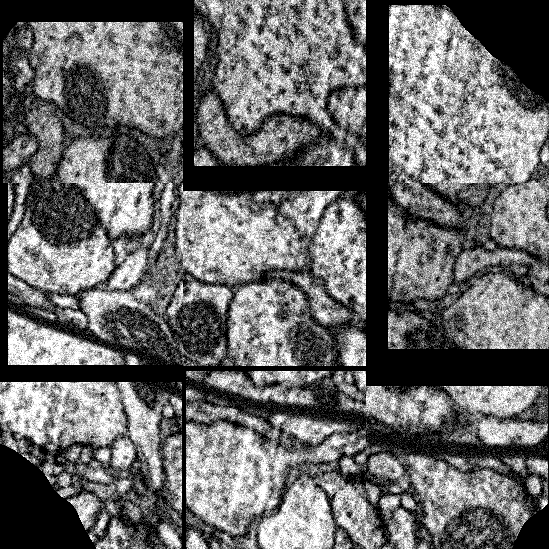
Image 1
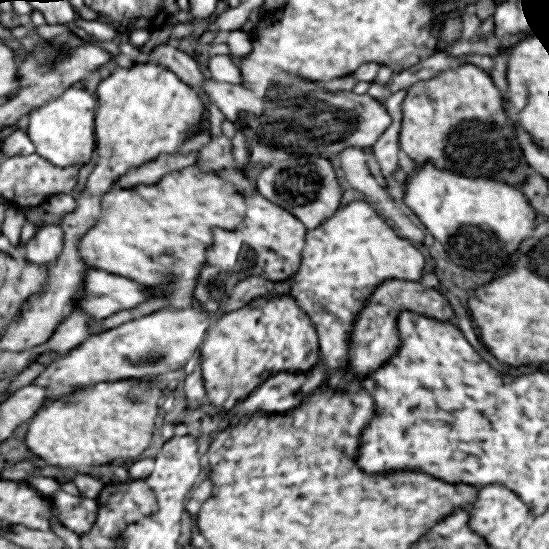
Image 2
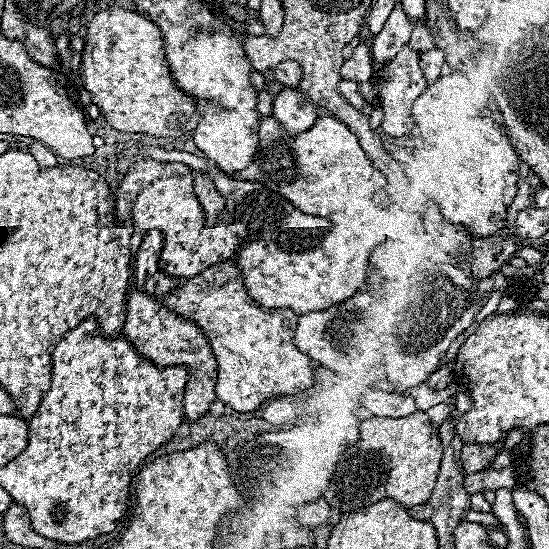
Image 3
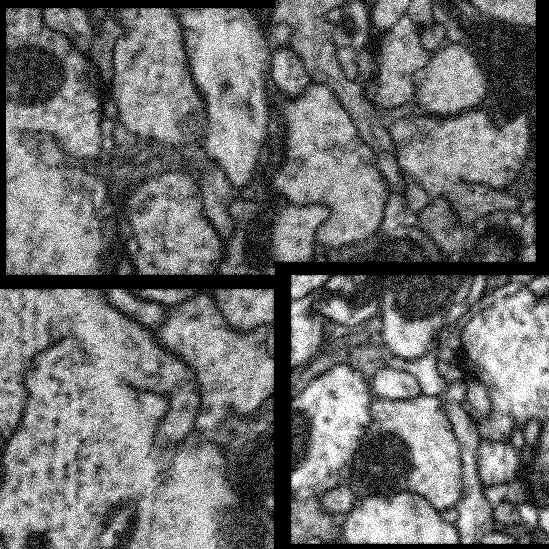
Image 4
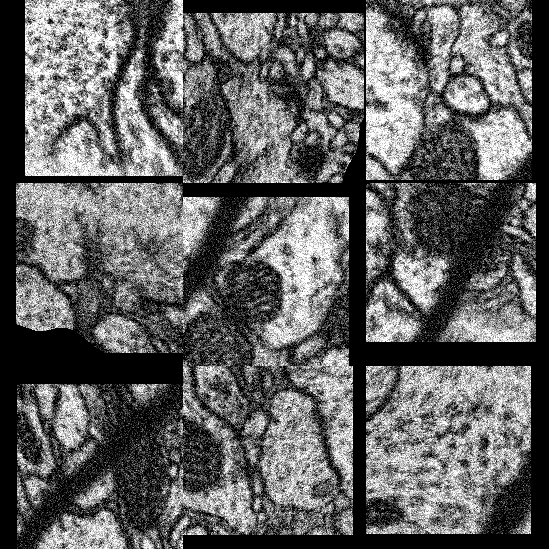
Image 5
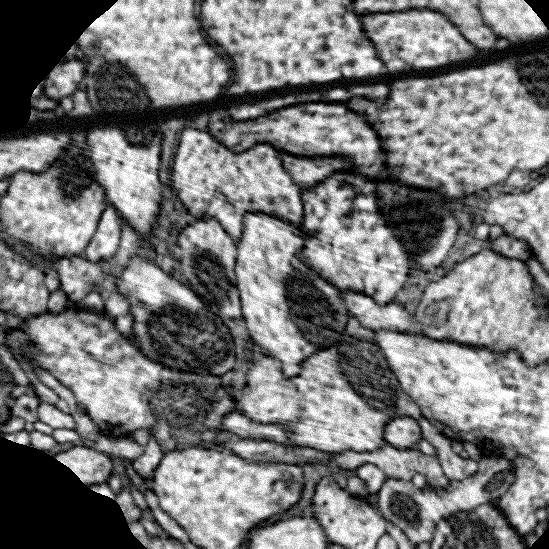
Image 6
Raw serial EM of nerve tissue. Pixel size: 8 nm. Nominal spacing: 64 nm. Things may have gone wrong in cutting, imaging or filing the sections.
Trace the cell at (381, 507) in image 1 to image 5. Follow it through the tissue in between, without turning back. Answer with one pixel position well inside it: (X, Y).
(29, 442)

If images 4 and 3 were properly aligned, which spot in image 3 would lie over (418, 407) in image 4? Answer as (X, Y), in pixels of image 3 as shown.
(409, 422)

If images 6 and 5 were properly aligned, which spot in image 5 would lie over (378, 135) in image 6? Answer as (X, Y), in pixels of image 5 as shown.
(111, 91)

